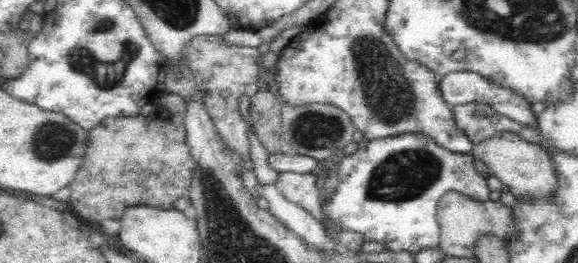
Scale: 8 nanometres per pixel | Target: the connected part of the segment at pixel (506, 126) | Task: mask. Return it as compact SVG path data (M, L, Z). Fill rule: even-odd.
M468 102L468 104L456 104L452 108L454 120L462 132L470 138L472 144L484 142L490 136L502 134L502 132L516 132L522 140L530 144L540 144L542 142L542 132L522 126L508 116L498 114L492 106L480 104L480 102Z

